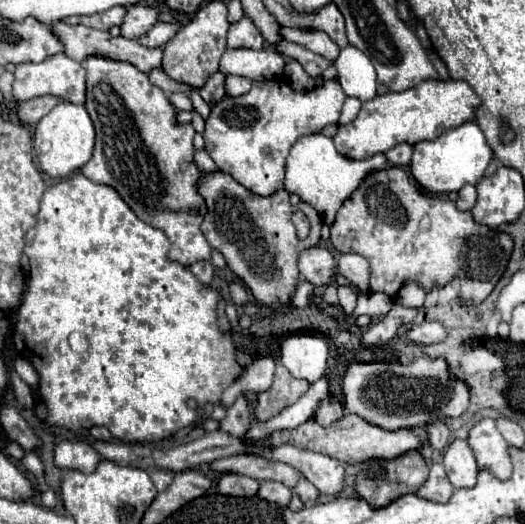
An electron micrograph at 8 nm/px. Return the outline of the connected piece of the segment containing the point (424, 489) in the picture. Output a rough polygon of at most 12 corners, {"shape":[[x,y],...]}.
{"shape":[[444,465],[430,467],[426,483],[416,491],[422,499],[446,503],[454,487]]}

